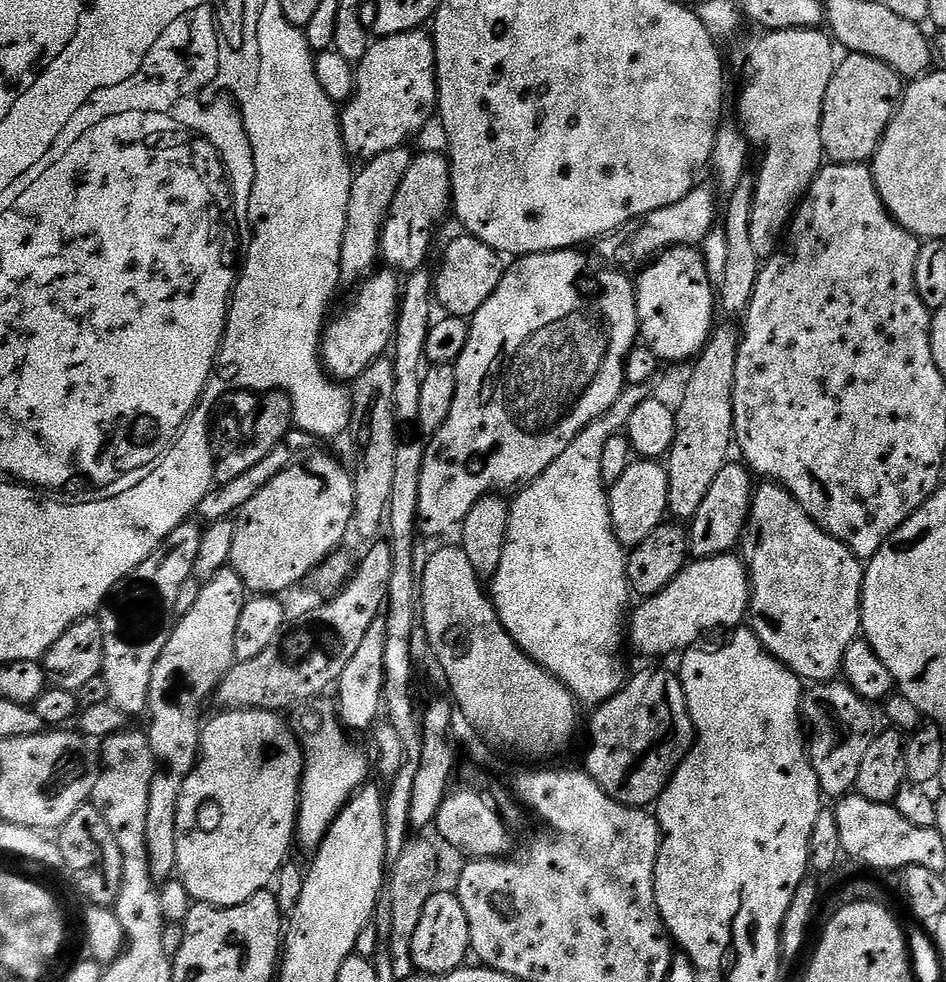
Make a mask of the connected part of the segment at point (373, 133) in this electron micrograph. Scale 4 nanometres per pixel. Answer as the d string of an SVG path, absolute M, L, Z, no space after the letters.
M417 30L415 32L403 32L402 34L394 34L393 36L379 37L375 42L369 43L368 52L364 55L354 68L354 83L352 86L352 96L339 109L340 113L340 134L344 139L344 149L347 150L349 157L364 156L363 158L371 158L378 154L386 154L386 150L401 148L407 145L411 136L416 136L428 124L428 119L433 119L434 113L438 108L438 97L436 94L436 48L432 45L431 35L427 31Z

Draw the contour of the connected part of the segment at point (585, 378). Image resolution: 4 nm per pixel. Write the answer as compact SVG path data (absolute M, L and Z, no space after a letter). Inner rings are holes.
M565 250L562 252L539 252L533 256L522 256L513 259L507 265L502 282L490 298L482 306L482 310L470 317L468 341L462 350L462 354L454 361L454 375L456 389L454 390L454 402L450 406L450 414L446 422L427 441L424 450L424 464L421 466L421 482L418 483L418 528L425 537L443 537L443 532L455 529L464 523L466 514L482 497L489 494L508 494L511 488L527 489L543 472L548 469L550 462L570 446L578 437L584 435L586 426L594 422L622 394L626 387L624 379L624 362L637 347L640 336L640 319L636 309L636 286L630 279L627 280L615 267L592 268L592 264L583 256L580 250Z

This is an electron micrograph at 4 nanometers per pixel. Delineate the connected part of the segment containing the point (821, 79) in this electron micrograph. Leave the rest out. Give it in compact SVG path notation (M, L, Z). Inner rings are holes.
M814 28L765 31L757 40L750 41L744 50L744 89L740 92L736 112L740 115L738 124L745 140L755 151L756 148L760 151L760 169L754 173L753 210L750 214L750 241L760 258L777 255L779 248L776 247L779 244L781 247L782 237L796 209L826 163L820 119L826 86L830 86L830 78L836 73L838 55L835 51L831 35Z

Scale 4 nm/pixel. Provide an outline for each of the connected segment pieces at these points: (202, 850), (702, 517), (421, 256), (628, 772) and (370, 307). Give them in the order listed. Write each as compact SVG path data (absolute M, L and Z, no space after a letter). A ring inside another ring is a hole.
M234 709L217 711L212 721L203 725L200 734L200 759L196 761L196 769L186 778L182 786L182 794L178 798L178 862L176 870L178 878L186 886L186 890L197 904L208 904L212 908L233 908L250 899L255 892L263 892L277 879L277 873L289 859L288 851L294 848L296 835L296 812L300 808L300 783L304 773L304 752L296 733L292 731L289 721L275 711L262 709Z
M740 462L725 464L718 478L714 478L714 486L710 486L706 498L702 498L702 506L698 506L698 514L694 514L690 521L688 551L695 559L705 560L711 556L731 553L735 549L732 547L741 543L752 505L752 480L754 481L753 473Z
M424 152L419 156L419 154L413 155L412 161L410 162L410 170L406 170L406 178L402 178L402 186L398 186L398 194L394 198L394 202L390 206L388 211L388 217L384 223L384 228L380 232L380 256L382 257L383 263L384 260L389 269L395 270L400 274L409 274L411 272L416 272L425 267L426 262L424 259L428 256L428 243L432 240L432 231L436 228L436 223L443 218L444 215L449 215L450 209L452 206L452 170L448 162L447 155L441 154L440 156L436 152Z
M664 668L640 672L605 704L595 705L593 712L588 724L588 775L619 804L643 809L655 805L696 743L679 675Z
M373 271L355 289L355 291L357 290L356 297L337 316L335 313L325 323L320 337L320 360L323 371L333 381L355 382L372 363L381 359L389 351L390 345L393 343L402 284L400 280L396 281L398 276L395 271L380 271Z

